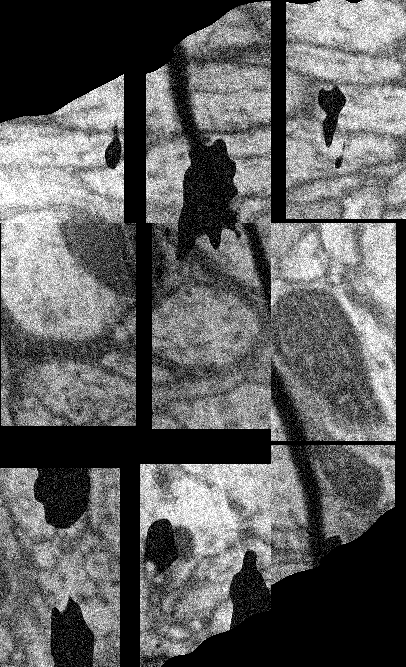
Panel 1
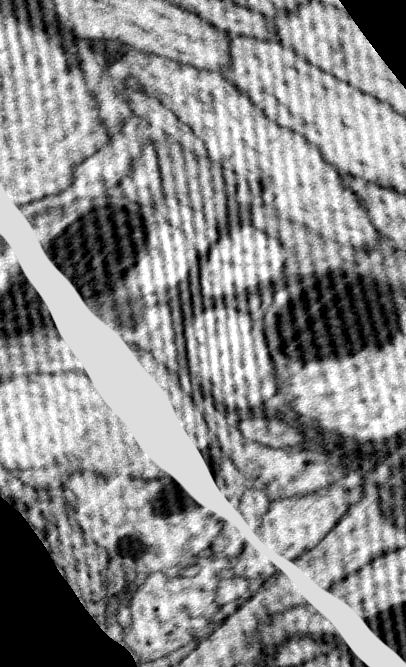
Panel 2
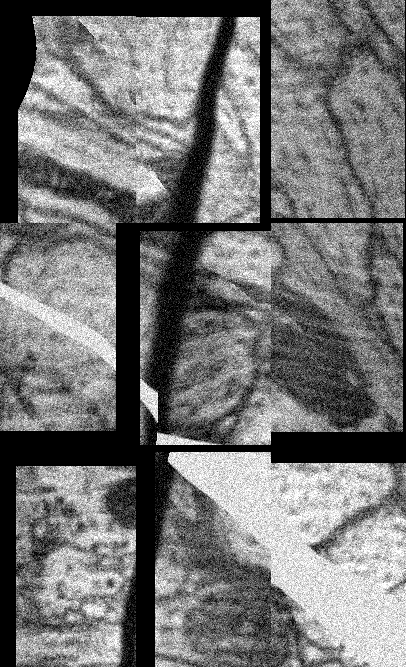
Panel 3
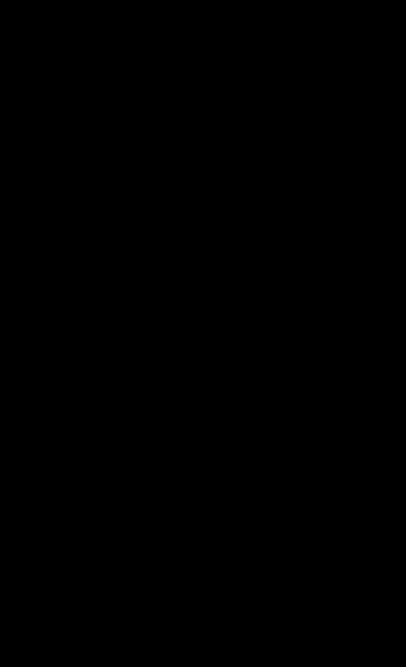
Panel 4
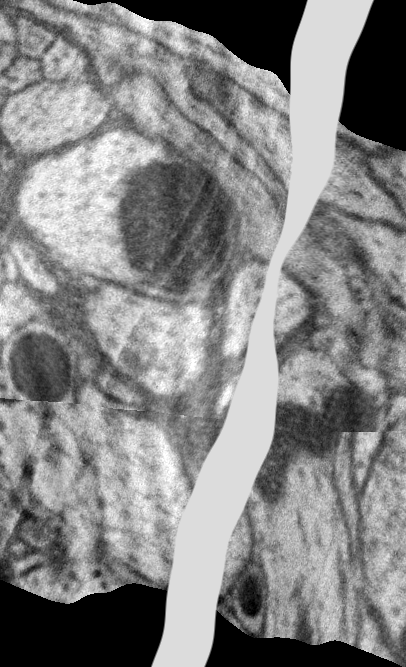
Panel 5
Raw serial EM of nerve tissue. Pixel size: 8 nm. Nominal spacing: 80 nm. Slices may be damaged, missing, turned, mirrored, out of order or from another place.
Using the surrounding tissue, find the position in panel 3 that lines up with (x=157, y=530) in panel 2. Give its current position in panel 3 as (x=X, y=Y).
(x=103, y=515)

